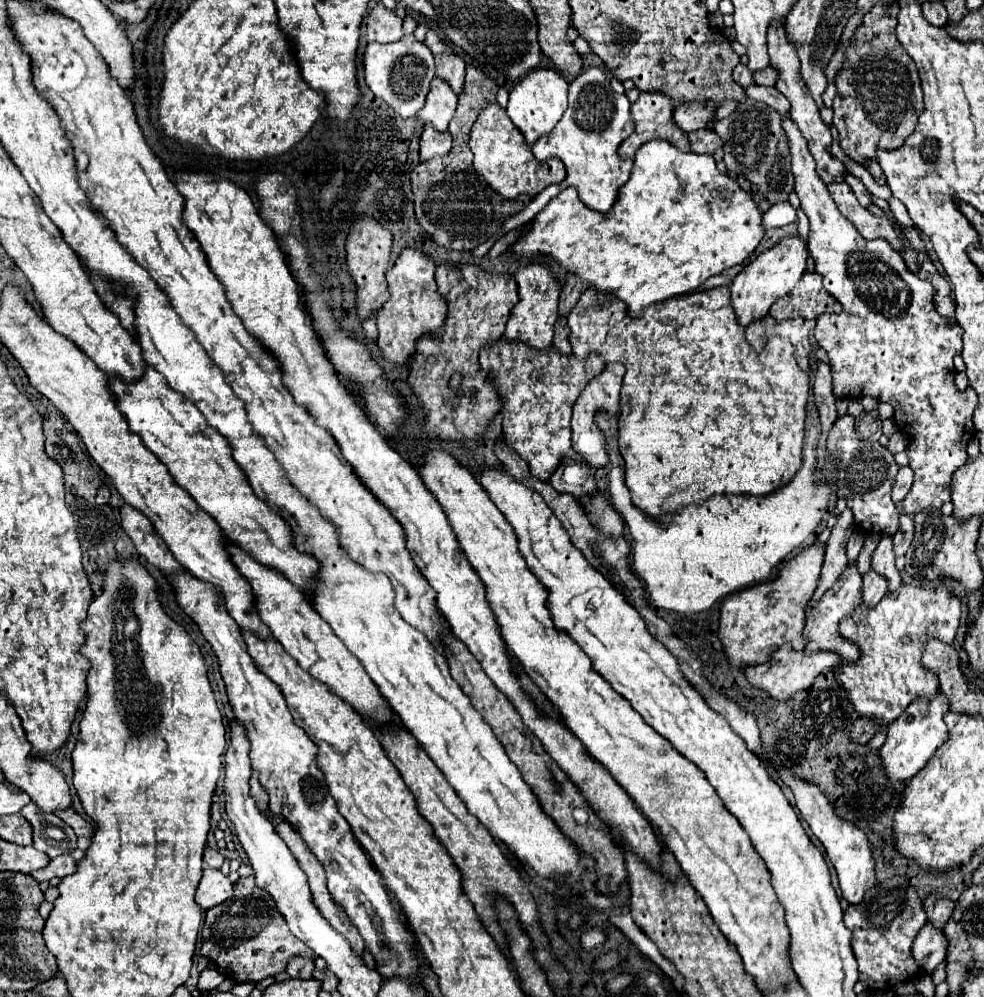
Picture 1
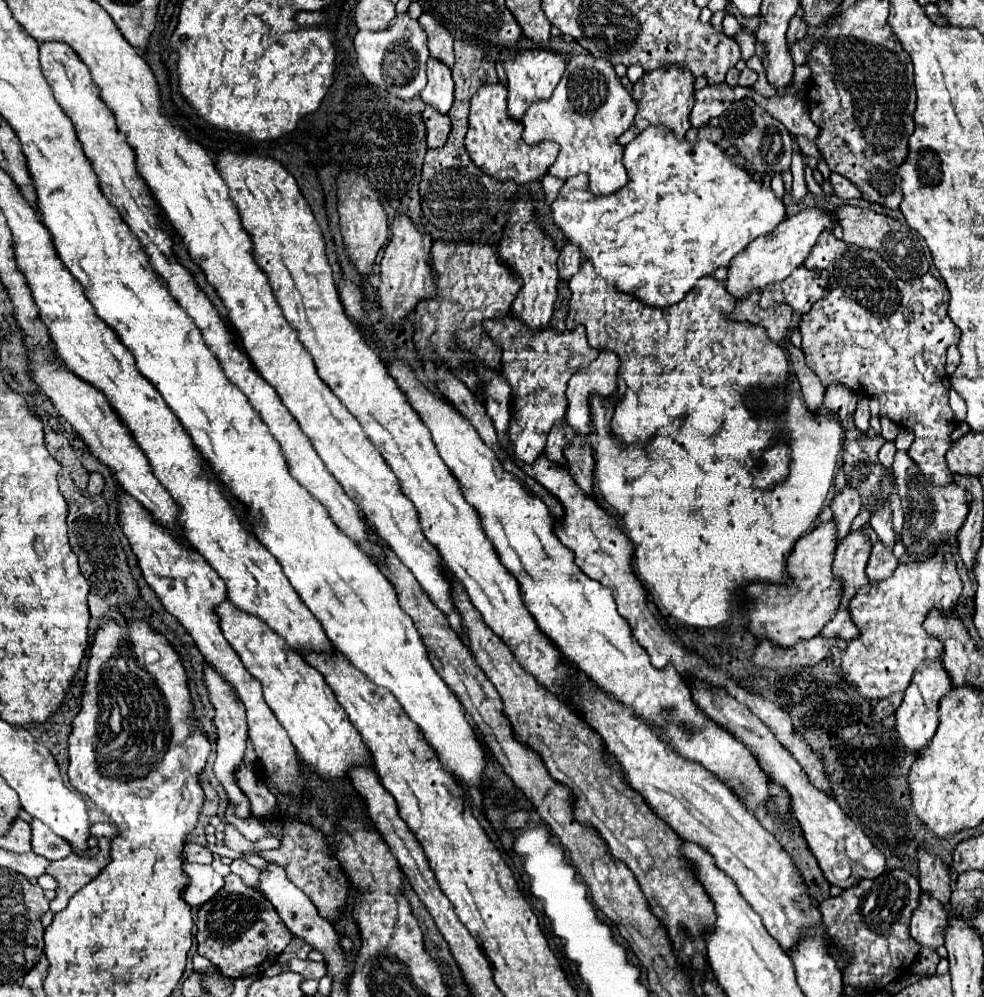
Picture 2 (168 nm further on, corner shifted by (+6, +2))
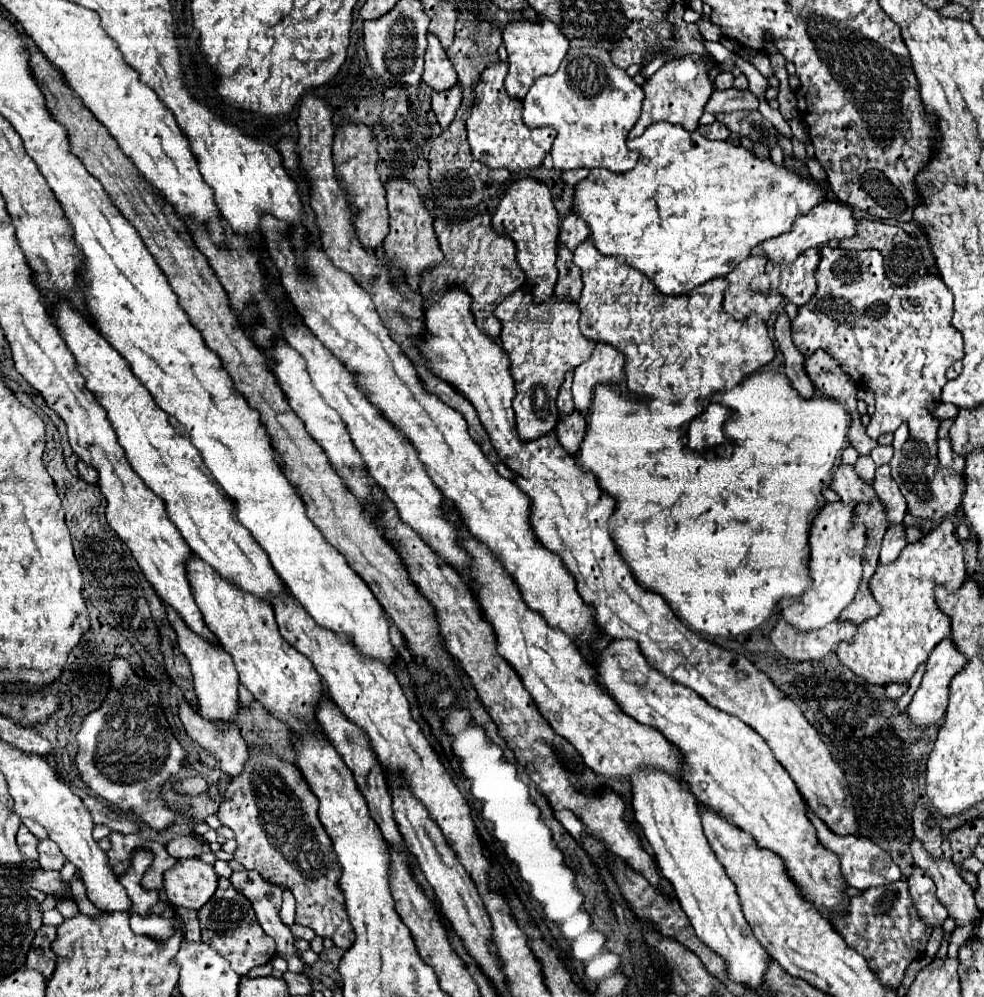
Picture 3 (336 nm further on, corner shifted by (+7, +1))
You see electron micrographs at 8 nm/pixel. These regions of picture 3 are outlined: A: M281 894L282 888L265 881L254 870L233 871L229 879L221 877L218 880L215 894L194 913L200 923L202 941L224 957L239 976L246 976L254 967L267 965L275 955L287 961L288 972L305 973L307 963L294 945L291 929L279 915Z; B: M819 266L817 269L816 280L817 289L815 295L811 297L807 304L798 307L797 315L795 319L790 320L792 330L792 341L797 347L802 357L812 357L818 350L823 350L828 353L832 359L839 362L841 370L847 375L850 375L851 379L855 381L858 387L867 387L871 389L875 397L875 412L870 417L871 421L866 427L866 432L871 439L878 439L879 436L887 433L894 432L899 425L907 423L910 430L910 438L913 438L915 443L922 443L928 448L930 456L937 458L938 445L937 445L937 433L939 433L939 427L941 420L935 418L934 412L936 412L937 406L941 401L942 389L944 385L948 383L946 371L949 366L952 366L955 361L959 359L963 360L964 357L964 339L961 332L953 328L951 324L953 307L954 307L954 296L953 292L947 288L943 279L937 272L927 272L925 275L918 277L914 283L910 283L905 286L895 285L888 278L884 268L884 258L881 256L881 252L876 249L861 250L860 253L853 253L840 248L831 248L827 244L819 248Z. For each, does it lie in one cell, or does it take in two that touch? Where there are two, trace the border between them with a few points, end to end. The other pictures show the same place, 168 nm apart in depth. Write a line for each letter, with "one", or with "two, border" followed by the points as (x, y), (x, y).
A: two, border (229, 879), (250, 902), (260, 926), (274, 941), (277, 954)
B: one

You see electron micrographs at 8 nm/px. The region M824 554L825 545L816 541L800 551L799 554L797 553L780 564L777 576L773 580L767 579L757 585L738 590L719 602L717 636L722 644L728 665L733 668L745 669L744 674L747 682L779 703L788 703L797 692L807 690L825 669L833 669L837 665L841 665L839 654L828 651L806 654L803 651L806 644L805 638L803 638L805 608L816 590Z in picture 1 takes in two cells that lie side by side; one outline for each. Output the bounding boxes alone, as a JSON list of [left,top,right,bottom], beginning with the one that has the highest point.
[[717,542,825,669],[744,644,841,703]]

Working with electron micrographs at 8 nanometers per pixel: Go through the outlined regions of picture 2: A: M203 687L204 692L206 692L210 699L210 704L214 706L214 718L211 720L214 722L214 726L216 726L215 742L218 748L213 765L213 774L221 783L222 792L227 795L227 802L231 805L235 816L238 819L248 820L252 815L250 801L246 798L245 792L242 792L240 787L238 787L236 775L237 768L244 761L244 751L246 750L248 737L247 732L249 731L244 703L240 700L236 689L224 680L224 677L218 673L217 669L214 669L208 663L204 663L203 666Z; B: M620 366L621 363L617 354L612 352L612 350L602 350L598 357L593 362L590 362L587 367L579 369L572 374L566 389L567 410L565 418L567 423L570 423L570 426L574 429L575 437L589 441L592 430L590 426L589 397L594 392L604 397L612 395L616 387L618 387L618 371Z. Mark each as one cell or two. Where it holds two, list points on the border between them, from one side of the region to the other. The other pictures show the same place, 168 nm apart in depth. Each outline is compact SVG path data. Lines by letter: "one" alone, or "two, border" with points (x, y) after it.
A: one
B: one

